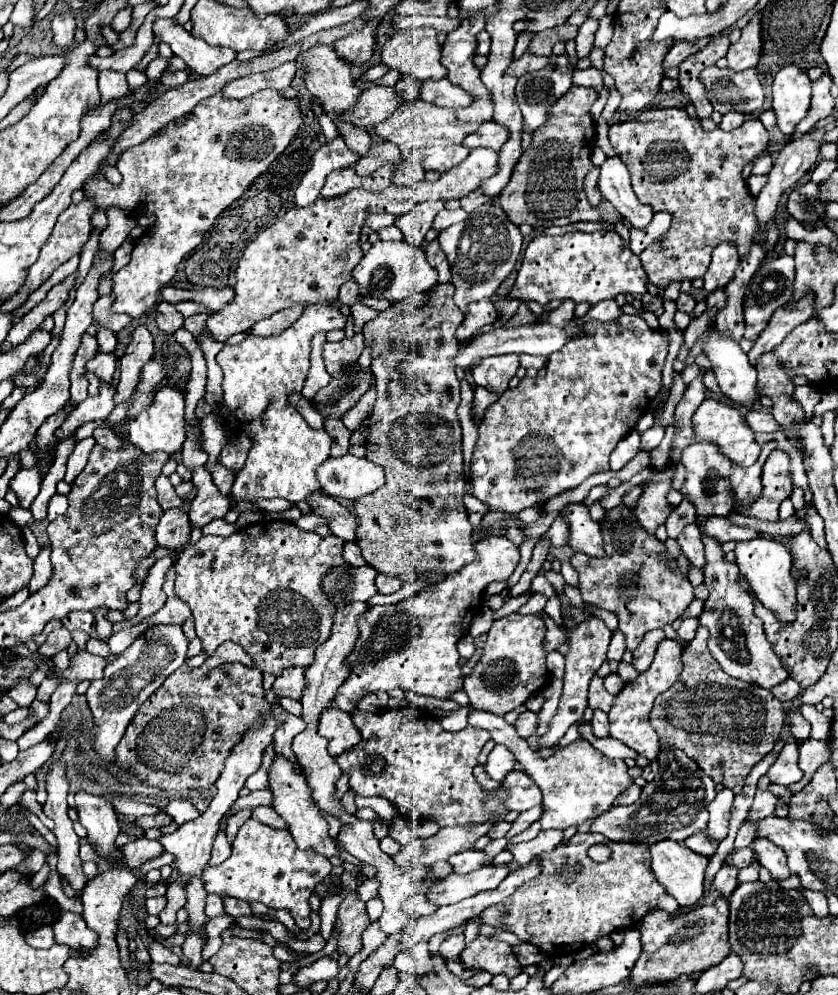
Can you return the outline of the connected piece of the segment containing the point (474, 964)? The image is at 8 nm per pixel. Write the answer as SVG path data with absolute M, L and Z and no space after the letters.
M477 935L477 939L463 949L459 955L465 969L479 969L489 971L491 975L507 975L507 979L513 979L521 973L521 967L511 953L511 945L491 941L485 935Z

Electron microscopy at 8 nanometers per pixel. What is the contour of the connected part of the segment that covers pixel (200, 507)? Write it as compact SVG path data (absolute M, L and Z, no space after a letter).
M193 467L191 473L193 473L193 485L197 487L197 497L191 503L189 521L191 527L195 529L195 527L205 527L217 517L225 517L225 513L231 509L231 501L215 487L205 467Z

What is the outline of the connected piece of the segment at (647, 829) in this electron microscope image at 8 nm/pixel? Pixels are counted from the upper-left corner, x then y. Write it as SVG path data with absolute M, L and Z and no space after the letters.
M663 749L663 755L659 755L659 767L661 771L657 779L643 787L639 801L627 807L609 809L595 819L591 833L603 833L615 841L653 845L663 839L681 843L687 837L703 831L709 821L707 805L717 795L715 781L707 773L699 771L697 763L693 763L687 755L673 755L671 749Z

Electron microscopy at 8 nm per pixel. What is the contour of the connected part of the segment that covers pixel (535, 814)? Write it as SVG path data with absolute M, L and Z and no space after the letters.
M533 807L531 811L525 811L525 813L519 813L519 817L517 817L517 821L511 825L511 829L509 829L509 833L505 835L507 839L511 839L511 837L515 837L517 833L521 833L521 831L525 831L533 821L537 821L541 817L541 807Z

